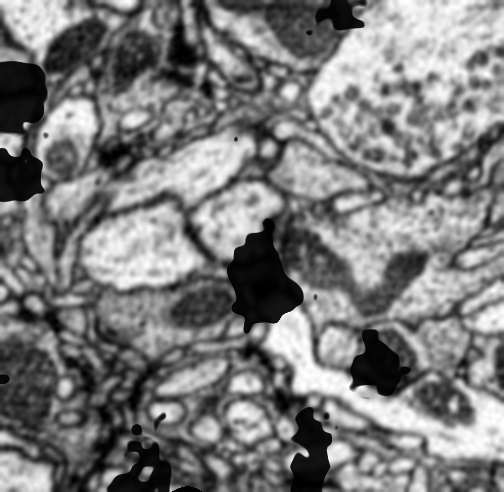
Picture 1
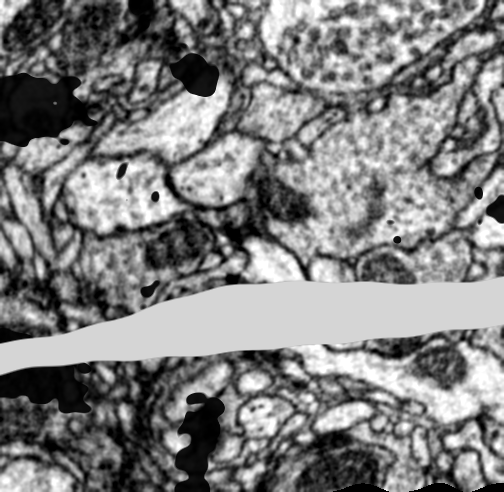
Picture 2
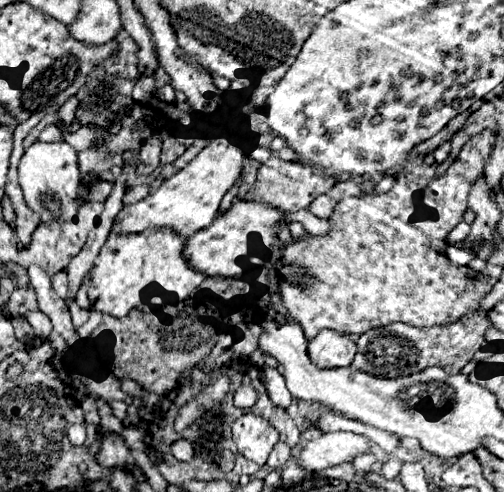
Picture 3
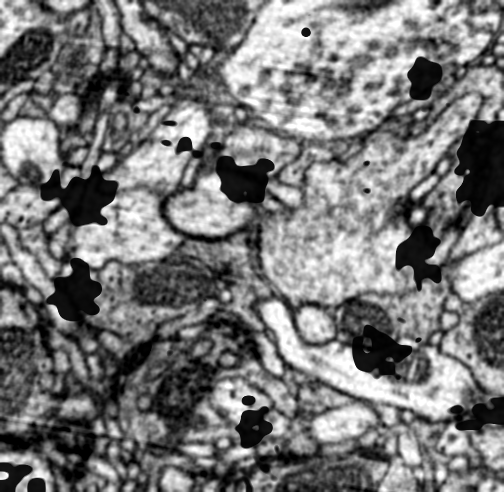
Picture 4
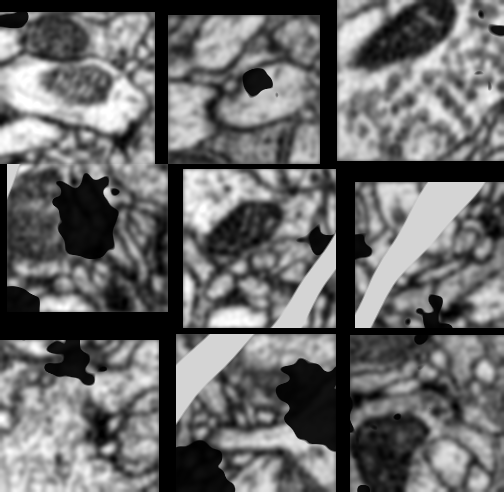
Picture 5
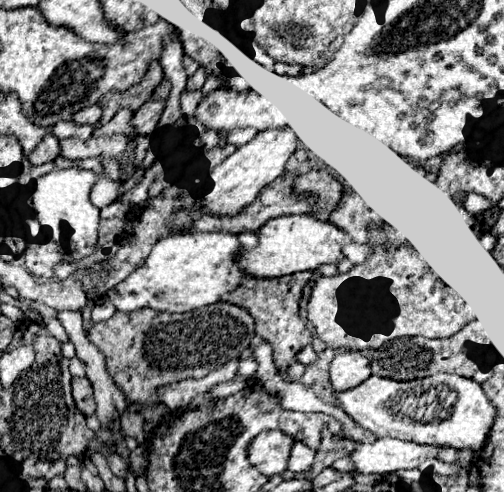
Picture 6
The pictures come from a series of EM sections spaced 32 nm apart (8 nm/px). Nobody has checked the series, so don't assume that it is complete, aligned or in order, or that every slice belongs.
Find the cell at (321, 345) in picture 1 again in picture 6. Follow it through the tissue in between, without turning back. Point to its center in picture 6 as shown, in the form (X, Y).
(349, 369)

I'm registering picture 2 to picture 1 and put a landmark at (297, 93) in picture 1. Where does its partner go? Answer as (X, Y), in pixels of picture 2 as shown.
(254, 33)

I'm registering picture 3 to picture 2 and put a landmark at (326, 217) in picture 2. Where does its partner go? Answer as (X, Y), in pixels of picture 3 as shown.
(342, 289)

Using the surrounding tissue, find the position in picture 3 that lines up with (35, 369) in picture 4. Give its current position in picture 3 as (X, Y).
(63, 422)

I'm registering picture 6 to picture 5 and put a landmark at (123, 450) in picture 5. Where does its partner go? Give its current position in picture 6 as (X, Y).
(503, 242)

